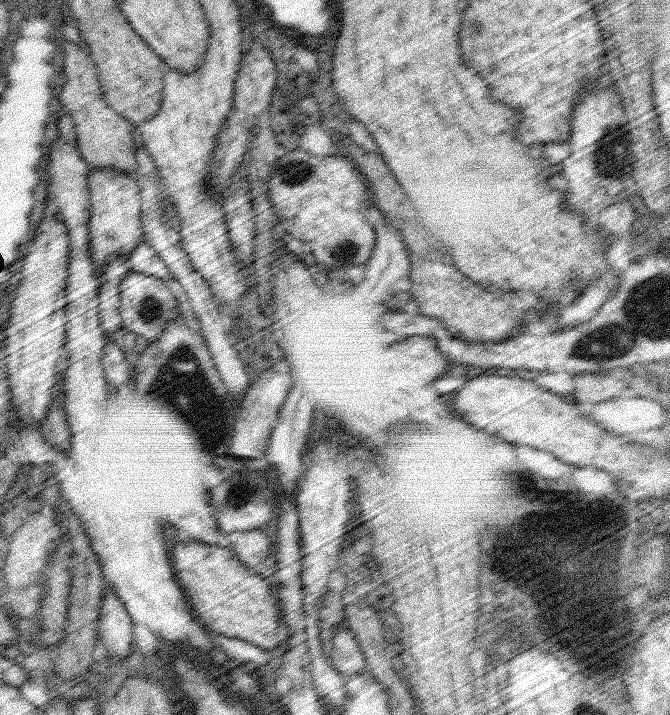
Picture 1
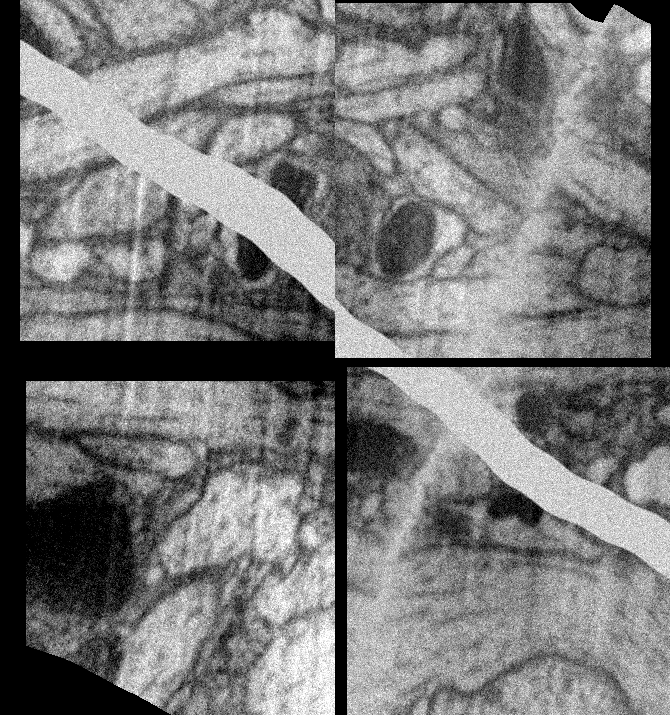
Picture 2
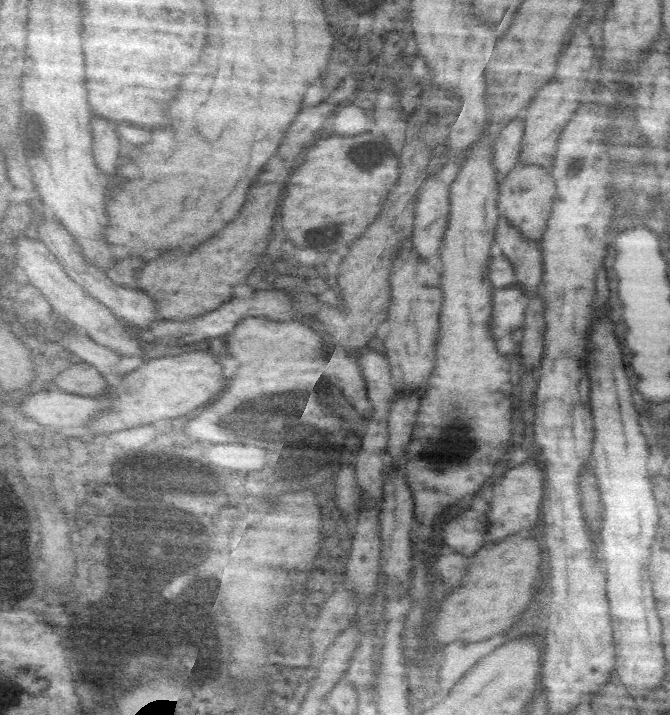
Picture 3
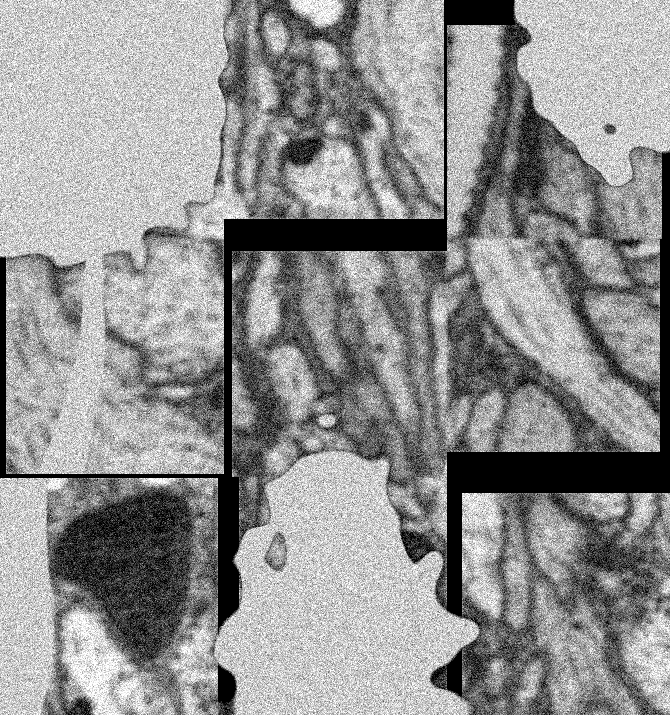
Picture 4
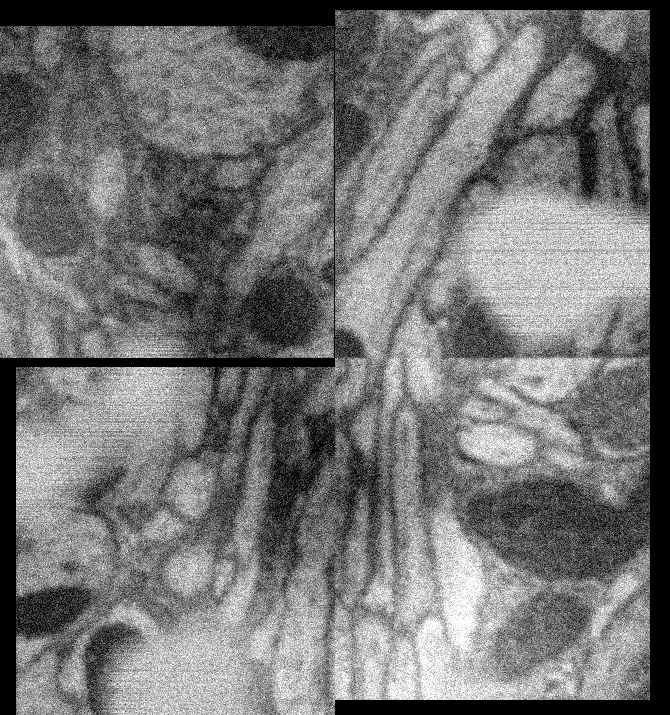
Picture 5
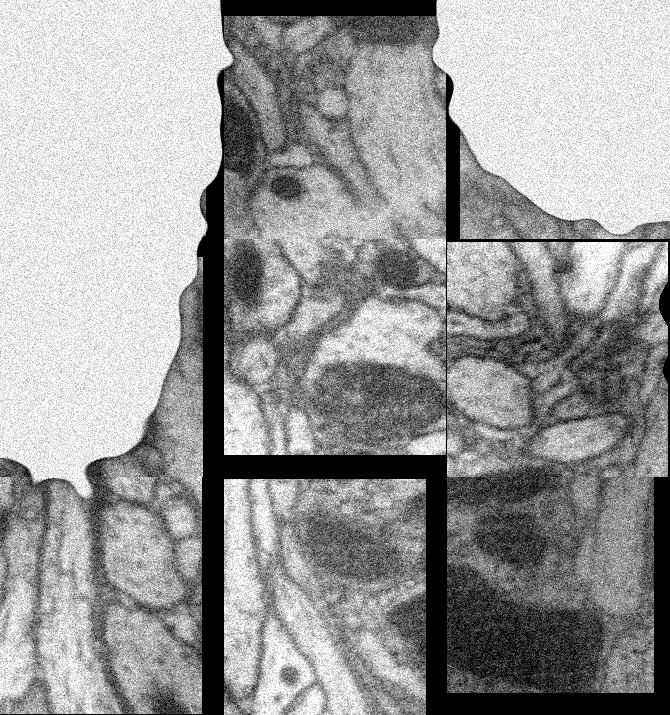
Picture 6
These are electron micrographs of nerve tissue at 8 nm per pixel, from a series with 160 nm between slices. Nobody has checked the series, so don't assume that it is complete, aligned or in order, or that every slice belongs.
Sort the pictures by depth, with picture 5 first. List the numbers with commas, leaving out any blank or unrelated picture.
5, 6, 3, 1, 4, 2

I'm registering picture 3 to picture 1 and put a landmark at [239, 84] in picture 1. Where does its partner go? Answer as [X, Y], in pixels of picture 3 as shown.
[413, 70]

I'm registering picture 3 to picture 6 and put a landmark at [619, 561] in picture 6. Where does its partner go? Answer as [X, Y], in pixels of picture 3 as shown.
[54, 573]

